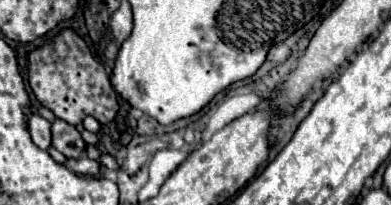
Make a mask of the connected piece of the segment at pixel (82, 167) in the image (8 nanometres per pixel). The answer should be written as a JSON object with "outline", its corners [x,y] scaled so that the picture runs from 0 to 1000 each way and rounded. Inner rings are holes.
{"outline":[[[210,761],[210,771],[194,771],[194,780],[169,780],[169,810],[194,839],[194,849],[210,849],[210,859],[251,859],[256,849],[256,790],[251,780],[235,780],[225,761]]]}

